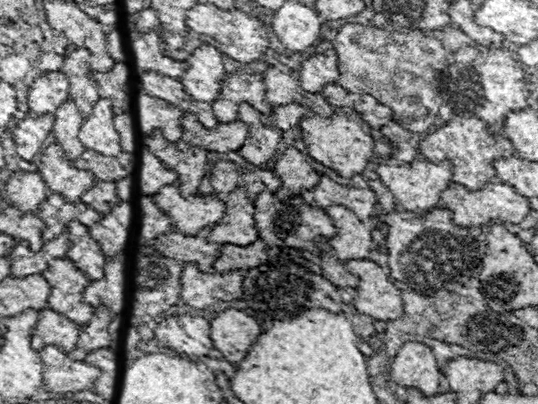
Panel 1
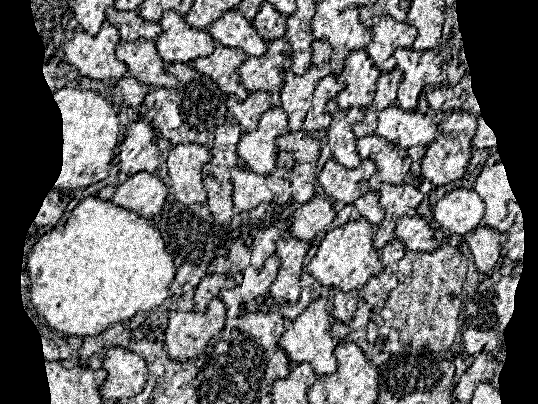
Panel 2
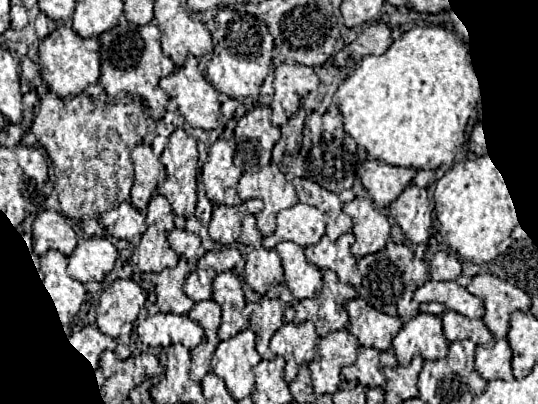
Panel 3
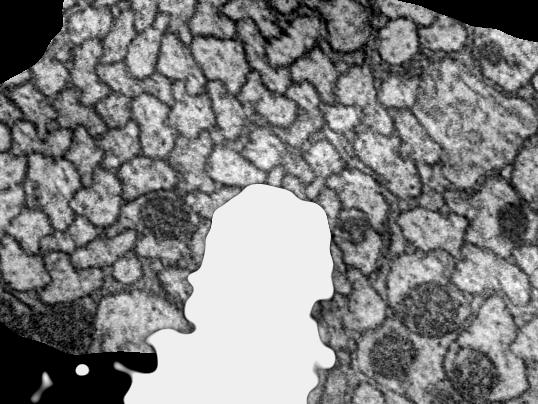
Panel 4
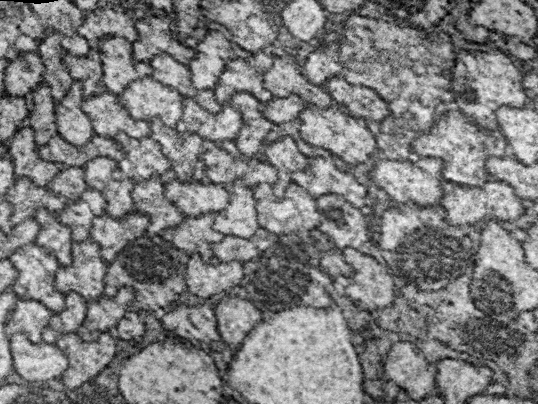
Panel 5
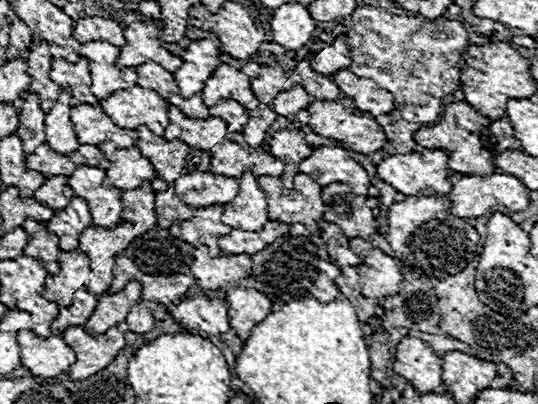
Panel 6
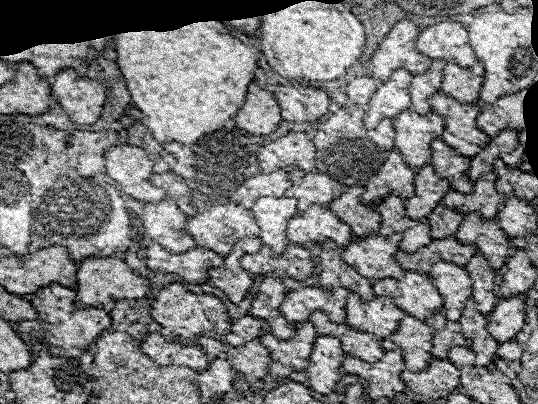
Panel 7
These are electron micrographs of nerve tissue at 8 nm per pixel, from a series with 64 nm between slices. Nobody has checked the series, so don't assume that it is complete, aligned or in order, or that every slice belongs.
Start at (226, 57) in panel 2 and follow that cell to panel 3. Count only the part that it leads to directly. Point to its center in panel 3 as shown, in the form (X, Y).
(370, 328)

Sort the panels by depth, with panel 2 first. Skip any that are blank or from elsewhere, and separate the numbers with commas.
2, 1, 7, 5, 6, 4, 3

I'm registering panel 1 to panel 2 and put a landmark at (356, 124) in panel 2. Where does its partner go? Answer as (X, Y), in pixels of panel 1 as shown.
(207, 123)

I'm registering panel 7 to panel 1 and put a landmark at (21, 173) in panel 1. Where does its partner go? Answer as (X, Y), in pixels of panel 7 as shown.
(522, 235)

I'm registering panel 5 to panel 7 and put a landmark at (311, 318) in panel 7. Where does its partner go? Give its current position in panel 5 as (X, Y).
(219, 109)

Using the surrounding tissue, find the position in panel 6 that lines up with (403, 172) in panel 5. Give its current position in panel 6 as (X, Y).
(413, 164)

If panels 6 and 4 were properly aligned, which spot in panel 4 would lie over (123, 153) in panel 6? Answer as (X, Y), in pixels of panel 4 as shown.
(196, 99)

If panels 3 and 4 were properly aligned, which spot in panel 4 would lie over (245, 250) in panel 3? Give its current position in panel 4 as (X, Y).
(288, 150)

